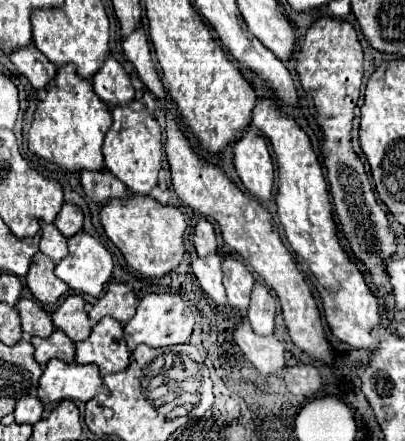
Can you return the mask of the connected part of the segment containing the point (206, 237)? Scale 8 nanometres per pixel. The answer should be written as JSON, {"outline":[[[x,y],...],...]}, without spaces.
{"outline":[[[201,218],[197,222],[195,232],[193,232],[193,246],[195,246],[199,256],[209,256],[211,252],[217,250],[215,230],[213,230],[213,224],[207,218]]]}

